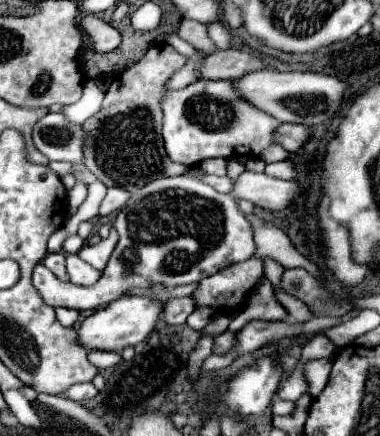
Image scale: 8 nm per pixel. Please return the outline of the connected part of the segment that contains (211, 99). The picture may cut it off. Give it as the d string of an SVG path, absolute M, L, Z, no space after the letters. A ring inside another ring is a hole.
M198 80L182 90L170 90L162 98L162 110L162 136L168 158L186 166L200 164L208 158L260 156L276 142L274 132L280 126L276 118L266 116L266 112L252 108L248 100L236 96L232 80Z

